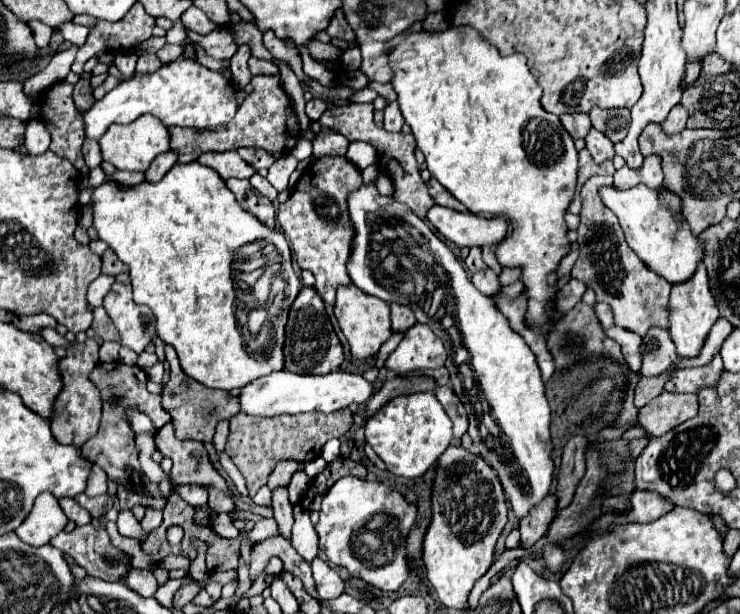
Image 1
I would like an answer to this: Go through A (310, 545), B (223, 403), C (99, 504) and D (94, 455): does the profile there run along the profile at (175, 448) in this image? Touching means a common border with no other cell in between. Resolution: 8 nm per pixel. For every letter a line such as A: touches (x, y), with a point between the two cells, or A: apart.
A: apart
B: touches (183, 439)
C: apart
D: touches (162, 426)

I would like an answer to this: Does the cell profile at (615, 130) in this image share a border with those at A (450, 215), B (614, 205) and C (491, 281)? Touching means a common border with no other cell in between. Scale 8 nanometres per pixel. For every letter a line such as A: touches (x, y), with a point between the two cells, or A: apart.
A: apart
B: apart
C: apart

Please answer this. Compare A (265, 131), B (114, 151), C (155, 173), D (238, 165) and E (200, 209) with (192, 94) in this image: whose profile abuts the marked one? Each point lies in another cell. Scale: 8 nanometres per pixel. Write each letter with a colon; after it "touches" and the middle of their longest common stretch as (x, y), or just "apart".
A: touches (206, 129)
B: touches (133, 121)
C: apart
D: apart
E: apart

